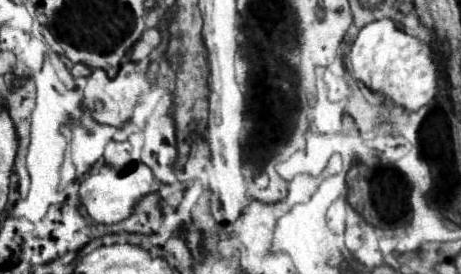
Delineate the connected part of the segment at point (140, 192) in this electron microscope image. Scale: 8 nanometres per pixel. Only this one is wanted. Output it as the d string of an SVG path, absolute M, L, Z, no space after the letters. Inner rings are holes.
M137 163L133 169L105 169L101 173L89 175L79 183L79 201L95 223L111 225L127 219L133 205L151 191L153 183L155 183L155 177L151 169L143 163Z

